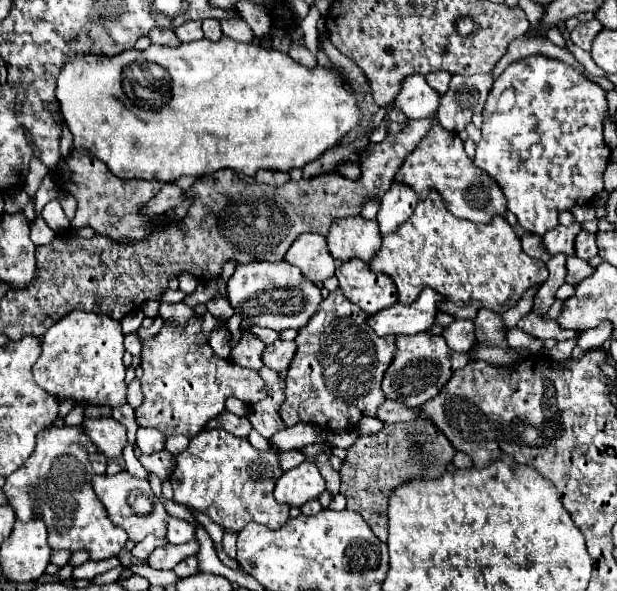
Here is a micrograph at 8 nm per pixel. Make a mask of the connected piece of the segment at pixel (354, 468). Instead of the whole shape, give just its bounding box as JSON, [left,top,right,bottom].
[340,421,456,541]

